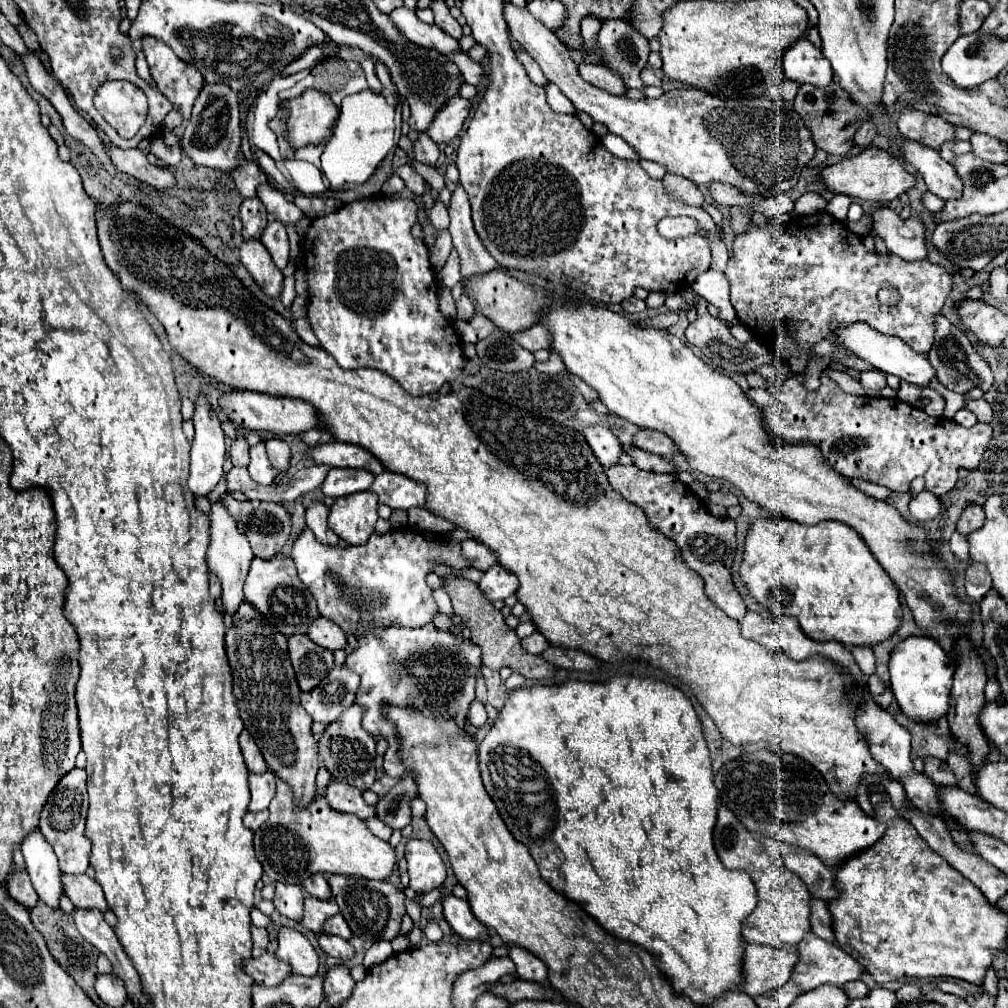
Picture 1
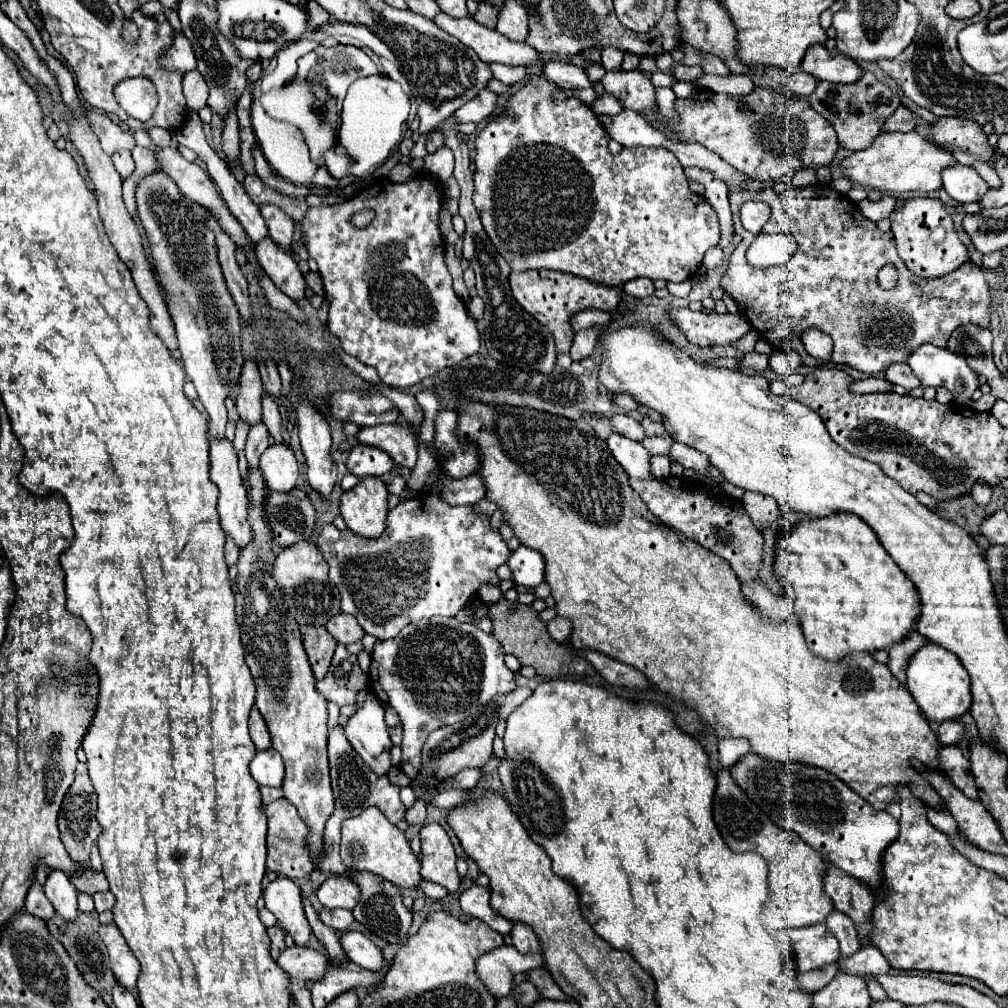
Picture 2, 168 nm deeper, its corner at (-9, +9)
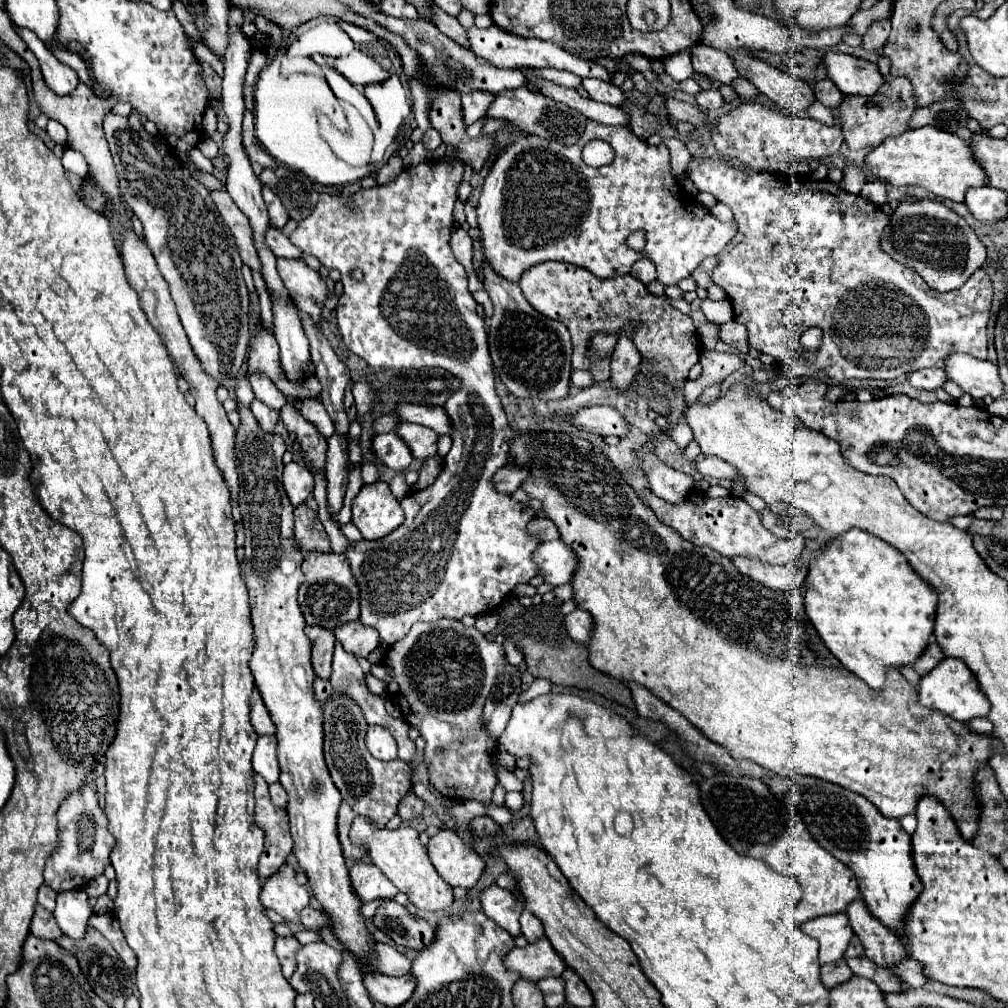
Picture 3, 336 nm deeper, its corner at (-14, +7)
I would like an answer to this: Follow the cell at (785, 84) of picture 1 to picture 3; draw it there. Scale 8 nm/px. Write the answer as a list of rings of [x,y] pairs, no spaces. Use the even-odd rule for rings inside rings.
[[[824,79],[824,81],[818,81],[816,85],[814,85],[814,95],[816,95],[816,99],[822,103],[822,105],[826,105],[826,107],[836,107],[836,105],[840,105],[840,101],[842,101],[842,93],[834,87],[834,83],[830,81],[830,79]]]

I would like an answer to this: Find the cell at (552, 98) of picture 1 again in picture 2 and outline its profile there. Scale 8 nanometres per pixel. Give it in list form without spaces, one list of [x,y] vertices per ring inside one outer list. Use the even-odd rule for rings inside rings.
[[[603,95],[603,99],[595,99],[593,101],[593,111],[597,113],[597,115],[601,115],[601,113],[607,113],[607,115],[617,115],[619,111],[621,111],[621,103],[615,99],[615,97],[607,97],[607,95]]]

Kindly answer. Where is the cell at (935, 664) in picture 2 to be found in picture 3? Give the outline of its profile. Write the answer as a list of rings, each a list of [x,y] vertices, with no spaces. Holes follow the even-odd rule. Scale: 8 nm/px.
[[[944,657],[930,673],[920,677],[918,683],[918,703],[928,709],[936,709],[956,721],[970,721],[974,717],[986,717],[988,715],[988,699],[978,691],[978,681],[972,675],[972,671],[966,667],[962,659],[948,659]]]

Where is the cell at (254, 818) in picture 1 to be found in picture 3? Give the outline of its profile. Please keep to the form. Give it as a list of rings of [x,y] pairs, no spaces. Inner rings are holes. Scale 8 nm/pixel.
[[[280,783],[270,785],[270,797],[272,797],[272,801],[274,801],[278,807],[286,807],[288,797],[286,797],[286,791],[284,791],[284,787],[282,787]]]

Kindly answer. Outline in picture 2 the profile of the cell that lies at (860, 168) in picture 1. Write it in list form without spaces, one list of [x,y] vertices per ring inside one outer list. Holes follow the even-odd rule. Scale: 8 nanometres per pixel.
[[[917,131],[909,133],[881,133],[871,147],[857,151],[841,161],[841,173],[855,185],[871,191],[883,191],[891,195],[903,193],[933,193],[943,187],[941,171],[953,167],[957,161],[953,155],[921,137]]]

